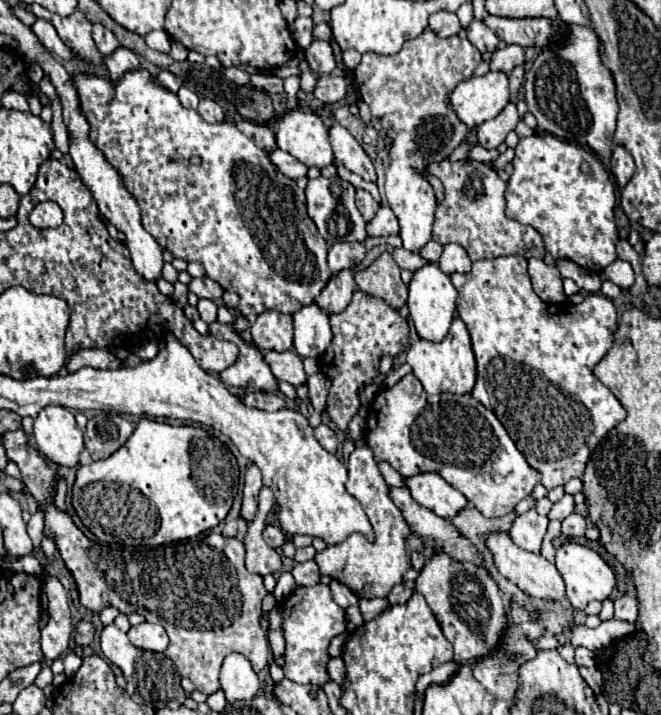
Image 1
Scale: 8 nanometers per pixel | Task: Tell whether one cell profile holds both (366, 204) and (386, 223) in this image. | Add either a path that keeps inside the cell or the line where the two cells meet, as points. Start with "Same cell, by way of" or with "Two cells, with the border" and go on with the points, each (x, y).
Two cells, with the border (366, 223), (369, 223), (375, 217), (375, 214), (377, 214), (377, 212), (379, 211), (381, 204)

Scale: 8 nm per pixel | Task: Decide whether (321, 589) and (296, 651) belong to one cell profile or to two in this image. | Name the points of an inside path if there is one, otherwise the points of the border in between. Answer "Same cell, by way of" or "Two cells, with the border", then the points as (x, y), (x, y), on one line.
Same cell, by way of (306, 632)

